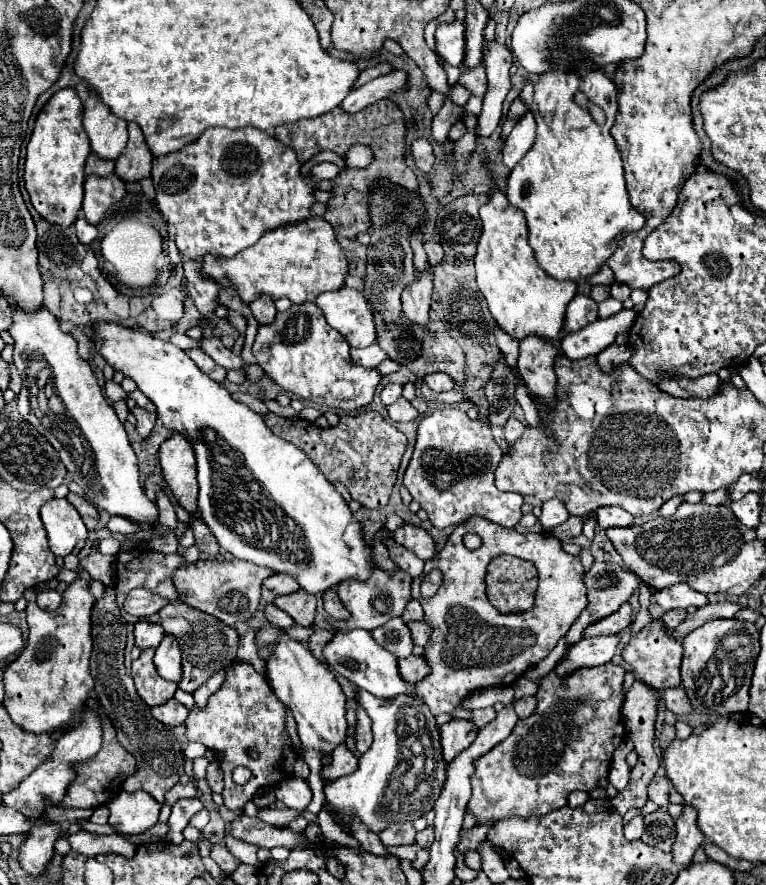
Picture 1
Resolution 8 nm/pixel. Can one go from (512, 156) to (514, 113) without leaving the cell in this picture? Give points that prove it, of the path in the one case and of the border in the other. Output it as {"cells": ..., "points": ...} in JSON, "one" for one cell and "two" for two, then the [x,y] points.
{"cells":"two","points":[[504,141],[510,135],[510,132],[514,129],[516,122],[518,122],[518,120],[527,111],[529,111]]}

